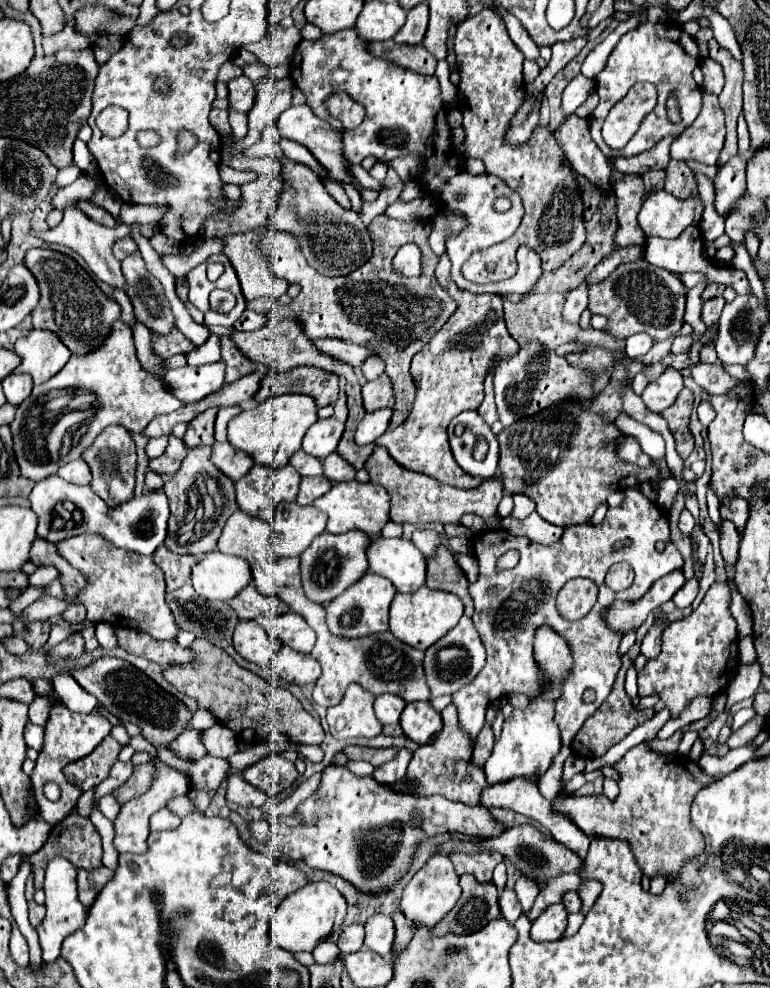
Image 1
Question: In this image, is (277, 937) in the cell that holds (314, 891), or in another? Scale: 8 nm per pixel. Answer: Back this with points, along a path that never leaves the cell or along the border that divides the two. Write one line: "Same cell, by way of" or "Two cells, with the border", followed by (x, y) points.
Same cell, by way of (280, 937)

